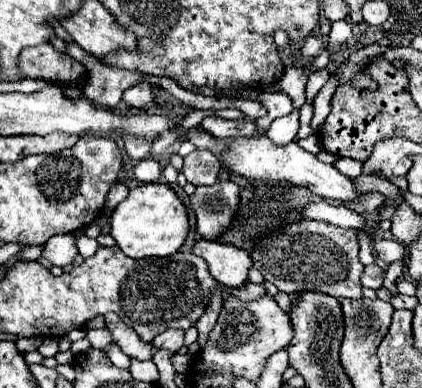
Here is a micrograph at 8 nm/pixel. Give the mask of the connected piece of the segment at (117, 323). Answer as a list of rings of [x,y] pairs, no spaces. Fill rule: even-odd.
[[[109,312],[105,314],[105,326],[113,334],[113,342],[127,354],[137,360],[151,360],[153,356],[153,344],[145,344],[139,340],[137,332],[127,326],[117,314]]]

